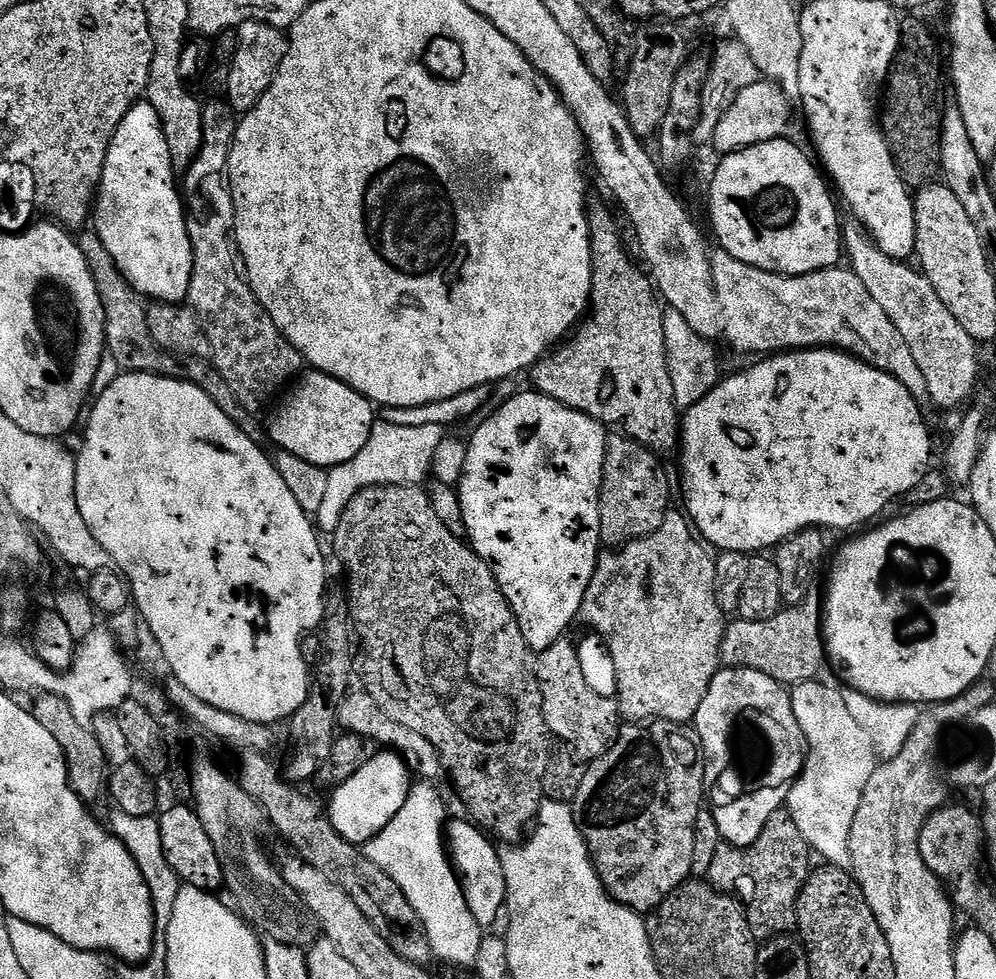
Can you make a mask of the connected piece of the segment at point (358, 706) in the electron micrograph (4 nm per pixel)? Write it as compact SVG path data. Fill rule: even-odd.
M349 691L340 707L338 724L345 733L358 736L365 742L373 740L374 743L380 744L376 746L381 749L395 752L421 781L436 782L439 776L445 775L444 764L440 760L440 755L434 750L434 746L430 746L430 742L426 742L426 738L422 738L422 734L410 730L410 726L402 726L399 722L394 722L394 718L386 715L382 706L378 706L378 702L374 702L374 698L369 692Z

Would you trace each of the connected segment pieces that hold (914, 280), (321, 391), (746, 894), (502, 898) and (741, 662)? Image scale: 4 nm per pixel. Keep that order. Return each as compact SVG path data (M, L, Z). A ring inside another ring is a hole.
M855 218L843 221L842 248L852 273L862 278L862 286L870 290L870 298L886 310L890 322L898 326L898 334L906 338L906 346L910 346L910 354L914 354L914 362L918 362L926 378L929 399L940 408L967 405L980 376L980 356L976 353L978 344L970 338L970 334L966 334L966 330L962 330L958 318L946 310L946 302L938 298L924 273L913 265L912 269L911 263L887 256Z
M305 371L283 396L284 401L273 410L268 424L266 420L266 436L268 432L279 451L306 458L319 468L350 462L366 446L366 438L370 438L372 425L378 420L371 400L324 372Z
M781 810L772 815L750 846L735 848L733 844L720 843L706 880L744 905L752 935L764 942L796 928L796 903L810 875L808 856L810 849L806 838L802 838L802 830L798 830L798 822L787 810Z
M471 819L456 820L446 828L446 851L451 859L452 867L460 878L464 888L464 897L470 906L470 914L480 924L481 929L488 930L496 919L501 919L506 908L508 891L506 878L502 874L502 862L497 845L481 829L472 823Z
M819 595L808 596L802 602L781 608L774 618L762 622L733 619L724 630L720 647L720 662L725 668L758 670L779 684L795 686L817 679L826 668L824 646L824 605Z

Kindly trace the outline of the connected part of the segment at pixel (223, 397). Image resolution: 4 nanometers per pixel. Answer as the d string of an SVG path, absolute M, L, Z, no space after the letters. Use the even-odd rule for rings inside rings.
M81 231L78 236L78 243L86 258L86 266L90 266L94 286L98 286L98 298L102 298L104 325L106 326L106 334L104 335L106 352L107 355L114 358L114 362L118 362L121 373L141 372L151 376L165 376L171 380L181 380L187 384L198 386L203 392L210 394L210 398L220 407L222 414L230 417L243 432L253 438L259 437L259 432L260 435L262 432L261 421L237 402L235 394L226 384L226 378L222 378L222 374L218 374L218 370L211 362L204 358L174 356L171 352L164 351L162 346L158 346L158 342L154 342L148 329L145 305L139 304L141 301L137 299L138 293L132 289L130 282L126 282L126 278L118 270L114 258L110 258L102 238L98 238L96 231Z

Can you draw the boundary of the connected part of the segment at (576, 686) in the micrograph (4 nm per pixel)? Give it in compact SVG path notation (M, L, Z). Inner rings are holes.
M565 638L554 642L545 652L539 653L536 657L536 677L540 683L540 693L542 694L542 710L544 711L544 721L549 733L557 741L569 744L571 751L577 760L581 762L591 762L597 760L602 754L606 754L608 747L616 741L622 727L622 717L620 715L620 705L611 695L603 696L594 685L588 681L588 676L584 673L584 664L580 661L580 656L576 653L576 648Z

